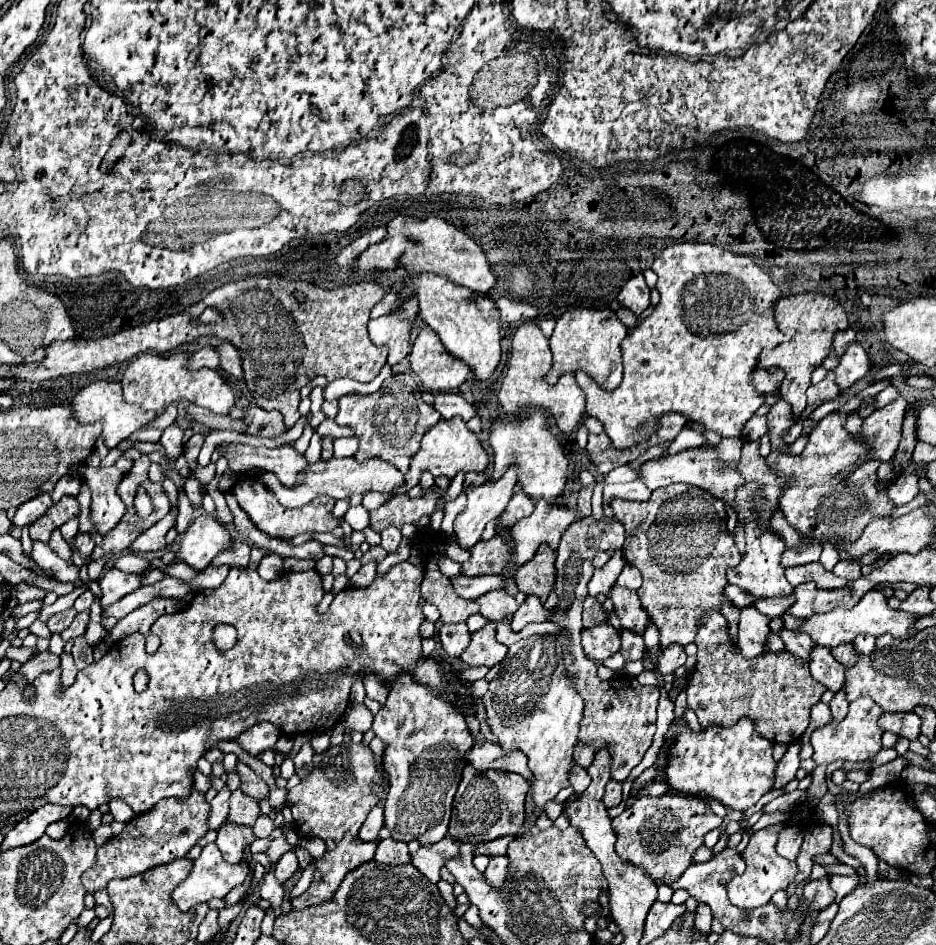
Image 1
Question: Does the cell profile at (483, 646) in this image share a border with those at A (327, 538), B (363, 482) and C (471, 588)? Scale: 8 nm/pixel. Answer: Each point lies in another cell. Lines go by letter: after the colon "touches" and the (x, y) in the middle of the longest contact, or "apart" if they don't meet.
A: apart
B: apart
C: apart

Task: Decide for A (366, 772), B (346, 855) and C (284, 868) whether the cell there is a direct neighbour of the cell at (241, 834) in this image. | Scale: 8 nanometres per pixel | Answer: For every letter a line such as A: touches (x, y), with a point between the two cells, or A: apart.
A: apart
B: apart
C: apart

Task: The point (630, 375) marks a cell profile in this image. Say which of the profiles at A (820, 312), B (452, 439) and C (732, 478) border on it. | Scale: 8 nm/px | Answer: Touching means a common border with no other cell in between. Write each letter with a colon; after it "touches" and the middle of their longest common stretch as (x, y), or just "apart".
A: touches (778, 330)
B: apart
C: touches (731, 437)

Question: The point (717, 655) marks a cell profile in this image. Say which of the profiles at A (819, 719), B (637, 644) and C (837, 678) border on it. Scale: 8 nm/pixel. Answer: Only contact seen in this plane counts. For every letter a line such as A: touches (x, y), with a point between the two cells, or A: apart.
A: touches (809, 719)
B: apart
C: touches (814, 679)

